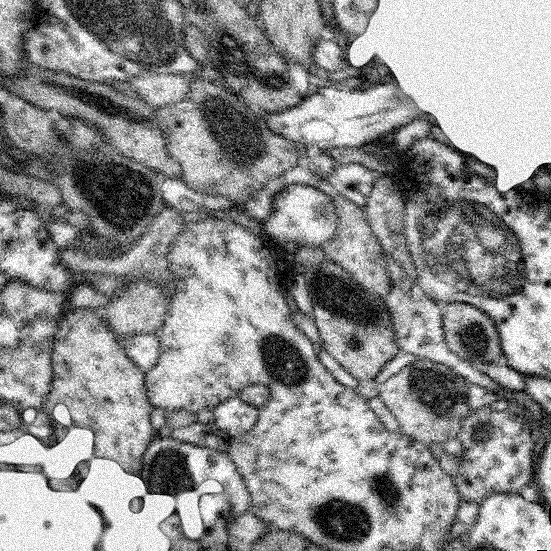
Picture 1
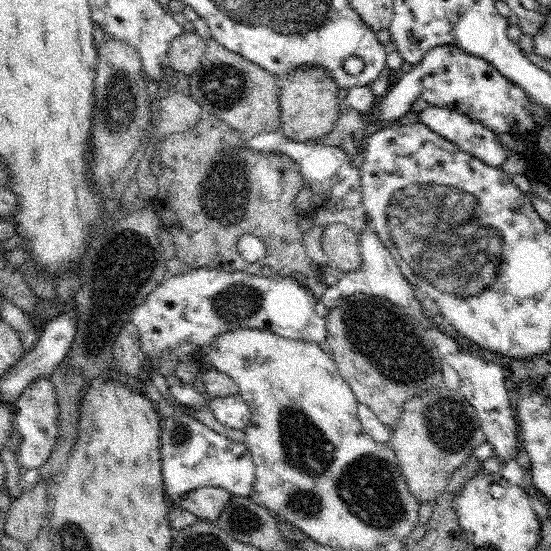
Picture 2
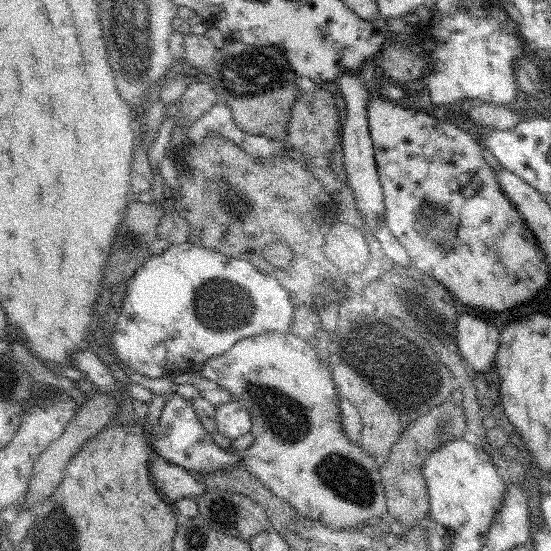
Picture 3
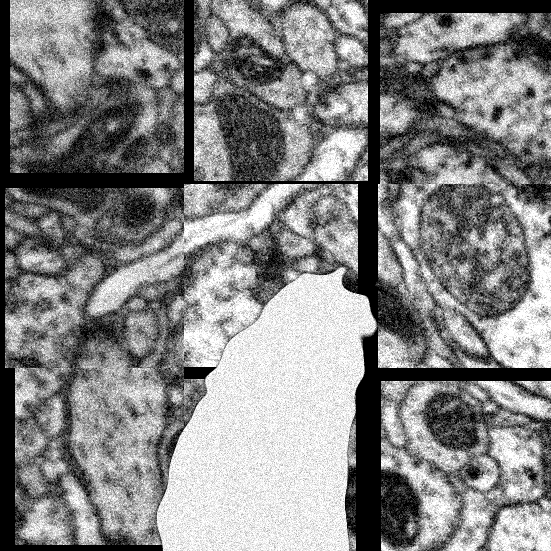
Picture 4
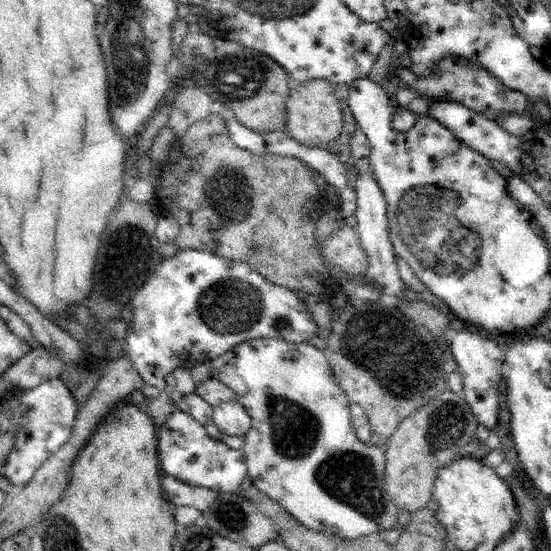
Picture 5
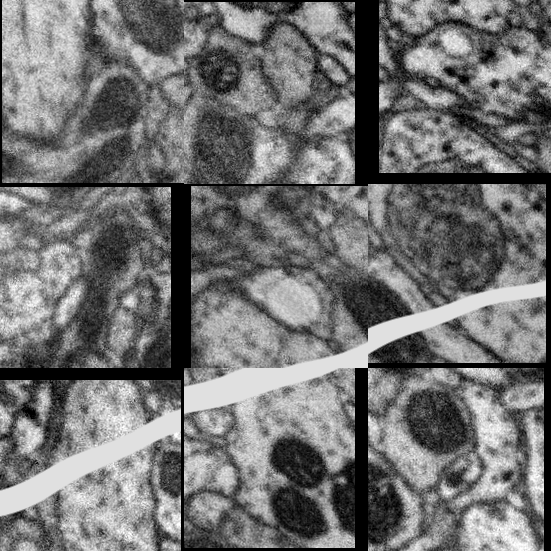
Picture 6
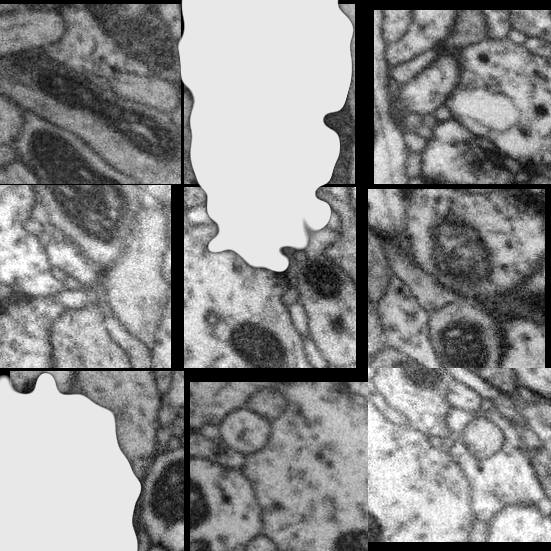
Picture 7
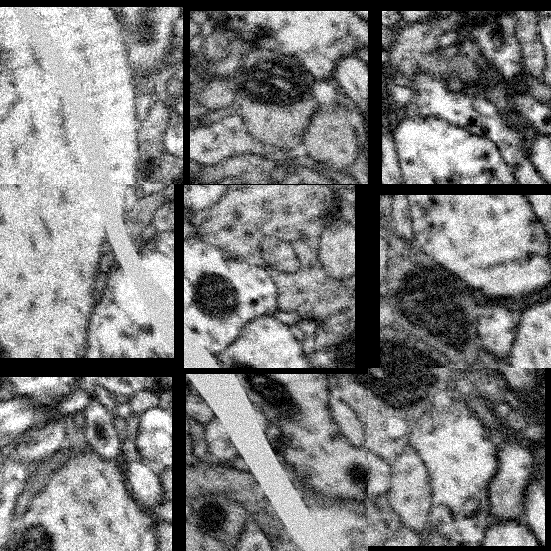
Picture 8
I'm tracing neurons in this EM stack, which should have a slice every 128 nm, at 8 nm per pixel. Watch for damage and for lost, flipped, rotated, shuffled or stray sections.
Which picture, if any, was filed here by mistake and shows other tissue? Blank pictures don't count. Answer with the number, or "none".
none

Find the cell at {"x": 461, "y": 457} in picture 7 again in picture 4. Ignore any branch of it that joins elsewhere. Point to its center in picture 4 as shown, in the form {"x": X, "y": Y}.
{"x": 517, "y": 449}

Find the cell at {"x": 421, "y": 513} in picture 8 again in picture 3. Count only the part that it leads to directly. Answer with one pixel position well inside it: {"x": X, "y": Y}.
{"x": 403, "y": 472}

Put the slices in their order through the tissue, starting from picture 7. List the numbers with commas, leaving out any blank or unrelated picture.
7, 1, 4, 6, 2, 5, 3, 8

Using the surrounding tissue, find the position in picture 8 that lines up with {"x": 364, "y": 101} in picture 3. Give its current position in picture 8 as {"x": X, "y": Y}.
{"x": 389, "y": 105}

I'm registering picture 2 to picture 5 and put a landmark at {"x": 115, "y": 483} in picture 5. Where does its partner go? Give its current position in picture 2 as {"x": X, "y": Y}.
{"x": 119, "y": 479}

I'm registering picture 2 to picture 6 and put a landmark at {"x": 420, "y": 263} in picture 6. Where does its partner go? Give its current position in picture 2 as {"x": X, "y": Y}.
{"x": 425, "y": 277}

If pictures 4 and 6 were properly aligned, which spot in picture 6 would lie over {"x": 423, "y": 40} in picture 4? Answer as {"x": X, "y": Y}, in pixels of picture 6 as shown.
{"x": 409, "y": 14}

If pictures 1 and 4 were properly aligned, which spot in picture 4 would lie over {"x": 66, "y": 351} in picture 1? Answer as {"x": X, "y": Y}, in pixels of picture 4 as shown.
{"x": 87, "y": 346}

